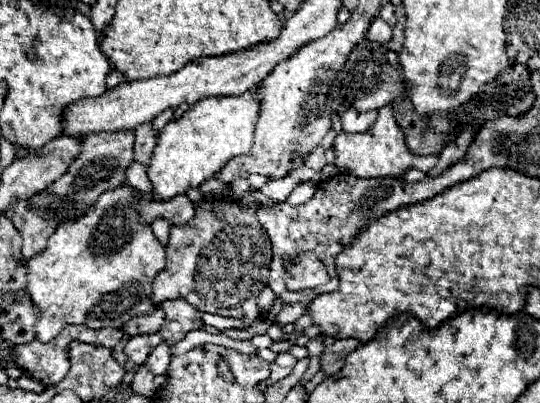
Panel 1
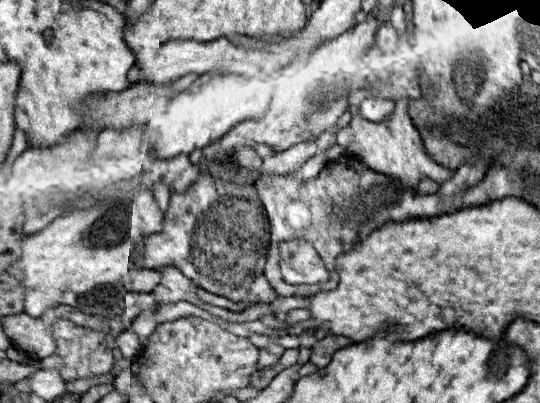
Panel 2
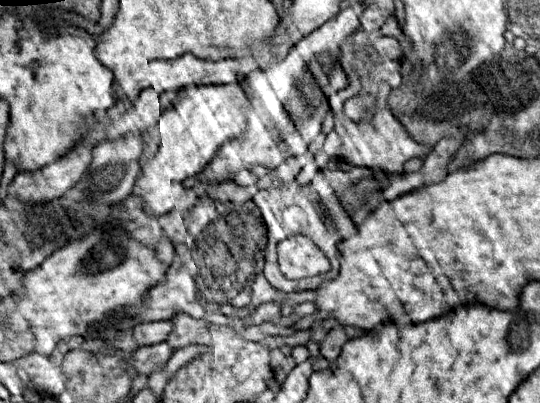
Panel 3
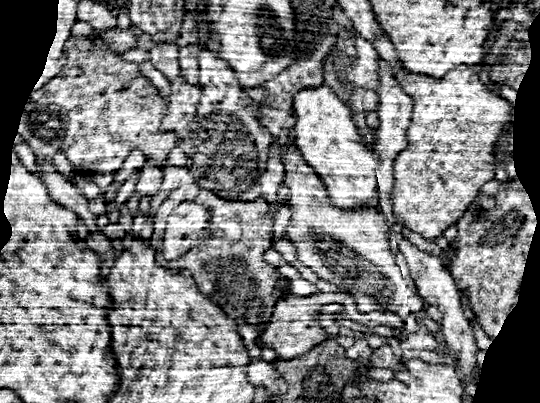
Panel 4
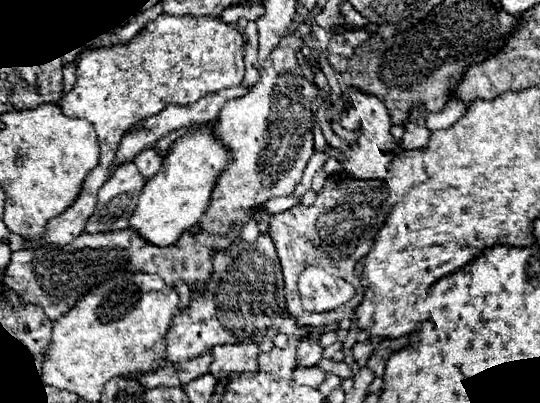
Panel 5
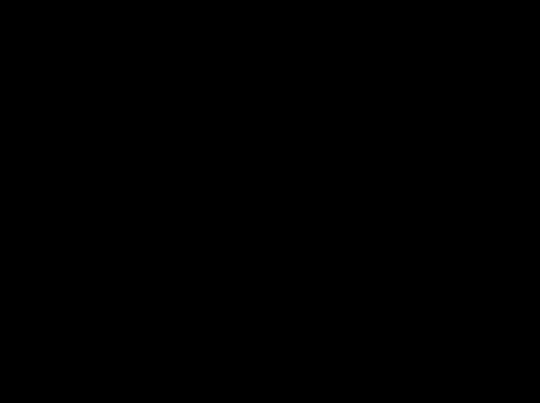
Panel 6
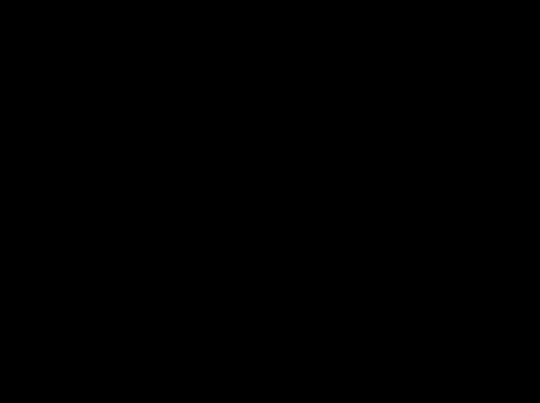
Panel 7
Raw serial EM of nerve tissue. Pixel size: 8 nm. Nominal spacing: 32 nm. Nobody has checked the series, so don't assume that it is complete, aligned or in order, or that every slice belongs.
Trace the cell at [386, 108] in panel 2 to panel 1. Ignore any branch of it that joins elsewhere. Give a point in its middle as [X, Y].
[353, 122]

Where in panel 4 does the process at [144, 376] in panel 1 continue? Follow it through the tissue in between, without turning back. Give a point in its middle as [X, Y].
[121, 42]

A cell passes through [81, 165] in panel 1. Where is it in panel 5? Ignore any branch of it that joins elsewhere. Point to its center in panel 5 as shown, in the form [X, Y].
[120, 194]

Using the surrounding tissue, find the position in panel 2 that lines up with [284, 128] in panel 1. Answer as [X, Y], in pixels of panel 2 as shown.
[302, 102]

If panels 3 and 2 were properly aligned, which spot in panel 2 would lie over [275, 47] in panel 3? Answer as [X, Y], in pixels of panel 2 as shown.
[299, 50]

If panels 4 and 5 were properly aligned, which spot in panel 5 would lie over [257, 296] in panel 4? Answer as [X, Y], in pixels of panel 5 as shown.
[354, 197]

